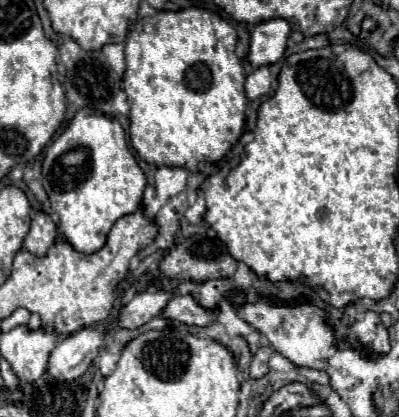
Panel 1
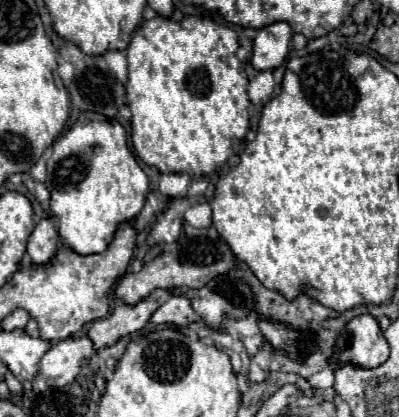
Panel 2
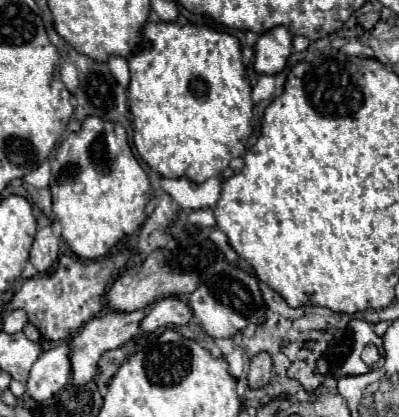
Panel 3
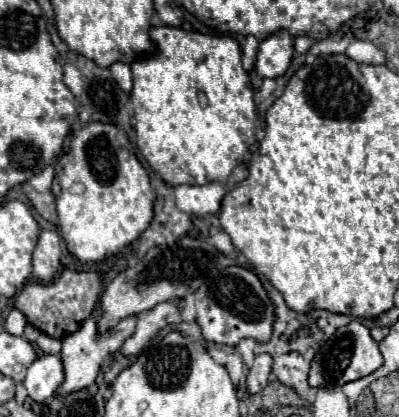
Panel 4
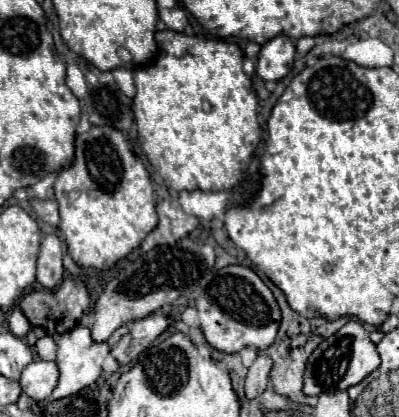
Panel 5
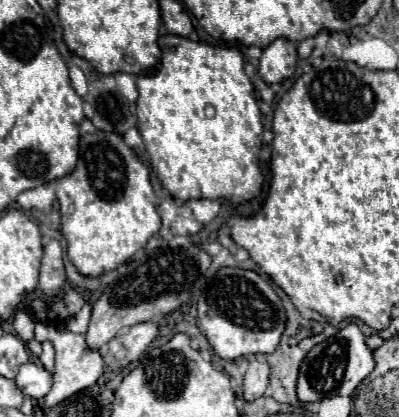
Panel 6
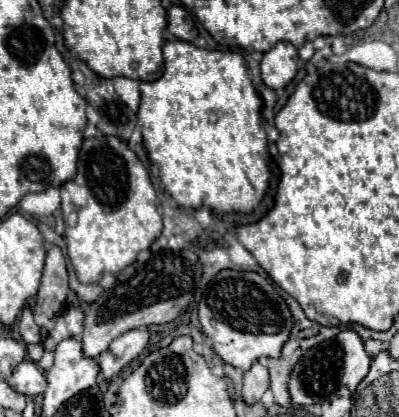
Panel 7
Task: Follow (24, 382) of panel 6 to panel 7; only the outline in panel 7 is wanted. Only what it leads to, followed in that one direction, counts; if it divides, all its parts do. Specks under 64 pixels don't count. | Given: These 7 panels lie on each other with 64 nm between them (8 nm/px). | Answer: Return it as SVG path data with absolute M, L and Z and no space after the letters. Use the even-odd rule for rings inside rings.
M22 360L16 366L16 372L12 372L8 378L8 384L12 384L12 388L24 396L38 396L46 390L46 376L38 364L32 360Z

